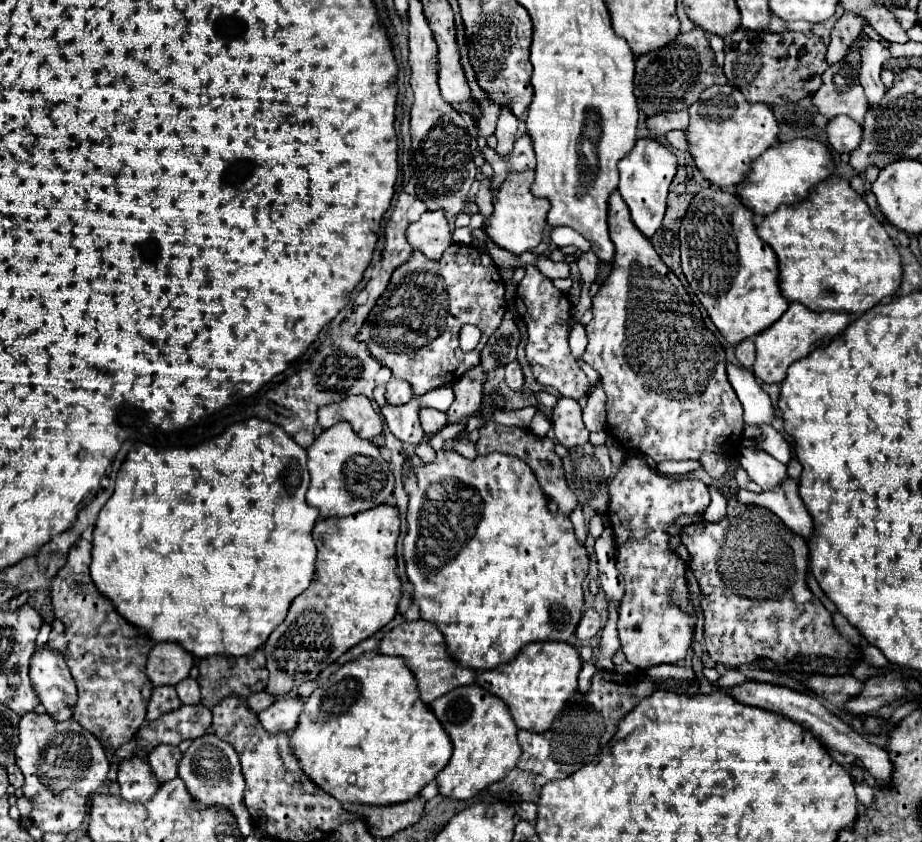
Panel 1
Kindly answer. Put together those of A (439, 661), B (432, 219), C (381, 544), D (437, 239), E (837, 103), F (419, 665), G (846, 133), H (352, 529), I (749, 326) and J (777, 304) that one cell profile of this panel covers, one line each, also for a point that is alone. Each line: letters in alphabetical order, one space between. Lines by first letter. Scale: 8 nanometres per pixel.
A F
B D
C H
E
G
I J

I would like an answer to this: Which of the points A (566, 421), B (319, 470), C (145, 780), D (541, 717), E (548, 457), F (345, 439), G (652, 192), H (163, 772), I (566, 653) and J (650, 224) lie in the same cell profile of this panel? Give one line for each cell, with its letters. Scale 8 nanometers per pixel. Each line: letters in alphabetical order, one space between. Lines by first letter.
A
B F
C
D I
E
G J
H

